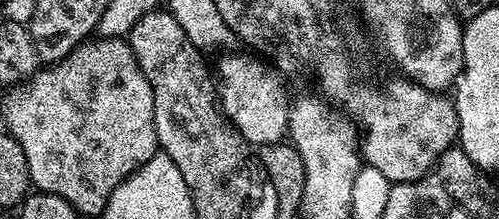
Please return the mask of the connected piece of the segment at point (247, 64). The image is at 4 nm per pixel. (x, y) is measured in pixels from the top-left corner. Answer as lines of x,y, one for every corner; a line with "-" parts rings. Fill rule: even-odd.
252,52
243,53
228,54
216,68
214,66
219,86
218,102
222,113
249,144
261,147
271,142
285,141
290,105
288,90
284,87
285,75
277,70
271,61

